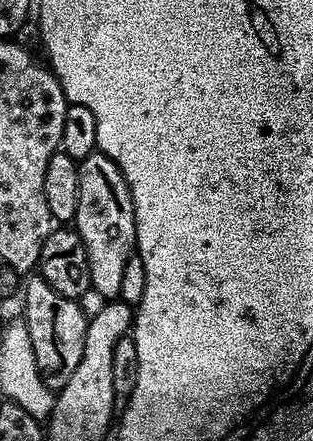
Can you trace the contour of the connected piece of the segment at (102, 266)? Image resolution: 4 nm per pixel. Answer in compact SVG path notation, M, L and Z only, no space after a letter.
M94 152L80 159L77 167L79 172L79 208L75 219L77 235L83 240L83 248L87 252L87 268L89 269L89 284L92 293L97 293L101 300L120 299L119 288L123 281L123 267L127 260L135 257L137 244L137 229L135 228L135 212L127 180L123 172L106 154Z

